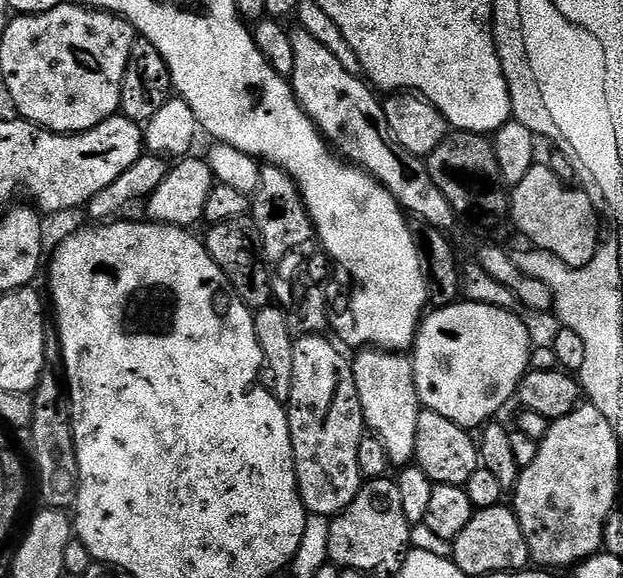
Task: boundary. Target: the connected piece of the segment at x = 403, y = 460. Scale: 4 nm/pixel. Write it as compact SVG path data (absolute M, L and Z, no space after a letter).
M362 349L357 355L358 363L353 364L353 369L367 428L384 445L395 468L401 469L413 464L416 453L416 425L424 409L422 402L418 400L413 362L401 354L377 349Z

